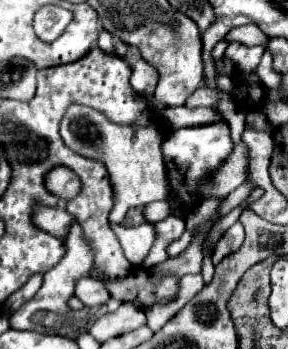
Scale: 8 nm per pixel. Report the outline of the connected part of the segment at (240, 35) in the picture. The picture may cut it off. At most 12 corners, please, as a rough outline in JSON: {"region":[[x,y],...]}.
{"region":[[254,24],[232,28],[228,42],[261,44],[268,50],[268,40]]}

